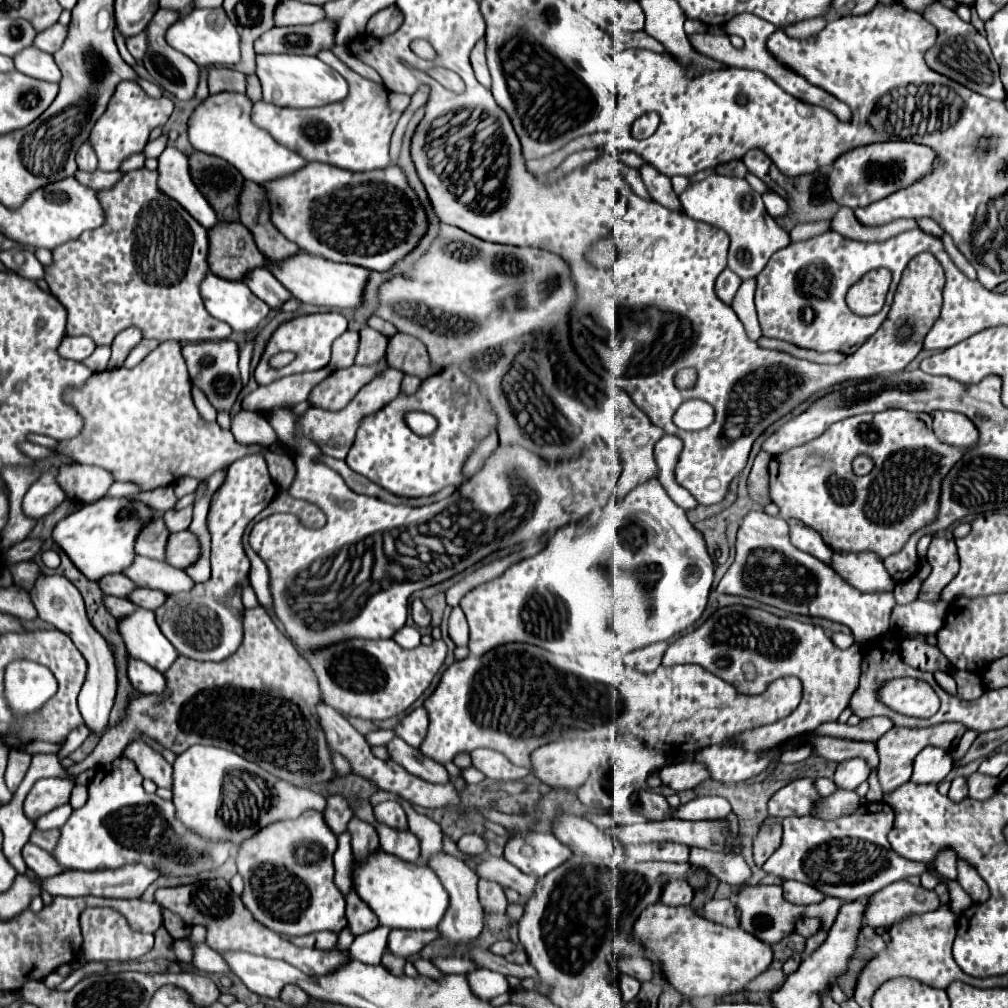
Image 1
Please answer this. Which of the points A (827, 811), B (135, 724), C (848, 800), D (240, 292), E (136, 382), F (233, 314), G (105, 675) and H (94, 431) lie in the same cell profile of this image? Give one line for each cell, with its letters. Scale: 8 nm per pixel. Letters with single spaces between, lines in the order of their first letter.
A C
B
D F
E H
G

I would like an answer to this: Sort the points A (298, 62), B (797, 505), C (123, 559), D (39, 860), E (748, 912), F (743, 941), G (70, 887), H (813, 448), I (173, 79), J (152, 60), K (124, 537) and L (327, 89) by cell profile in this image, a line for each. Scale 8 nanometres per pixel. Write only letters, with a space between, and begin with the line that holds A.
A L
B H
C K
D
E
F
G
I J

